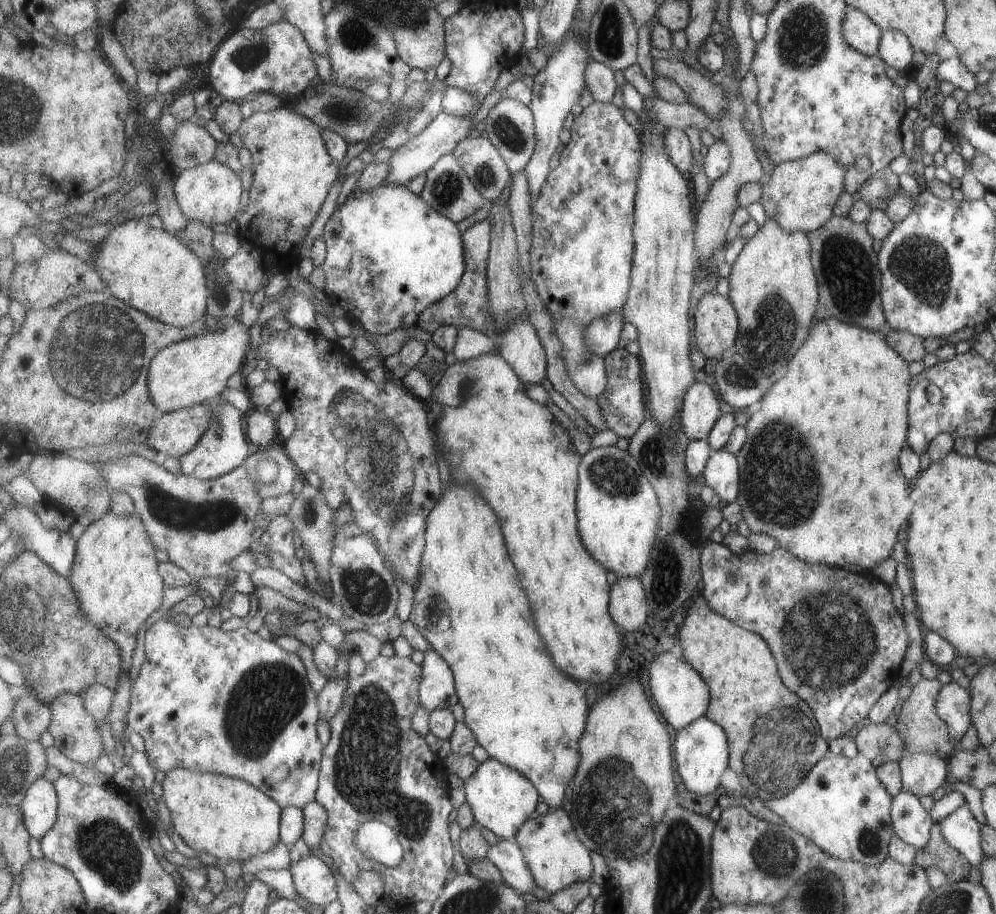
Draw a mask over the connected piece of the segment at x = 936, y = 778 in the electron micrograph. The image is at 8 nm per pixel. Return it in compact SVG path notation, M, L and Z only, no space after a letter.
M913 753L903 756L898 762L901 768L902 785L900 790L907 791L920 798L929 796L935 788L945 782L948 762L935 756L935 753Z

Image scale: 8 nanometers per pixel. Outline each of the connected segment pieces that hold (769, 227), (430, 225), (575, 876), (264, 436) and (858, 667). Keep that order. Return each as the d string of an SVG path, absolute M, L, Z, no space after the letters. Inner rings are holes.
M767 219L741 248L741 254L731 265L729 298L740 316L740 336L737 337L736 352L757 365L765 374L783 371L796 354L801 342L807 338L809 328L815 324L814 310L818 299L817 281L810 261L810 244L807 235L801 231L785 231L775 219Z
M379 185L370 191L352 191L347 199L336 207L332 216L325 224L323 236L326 243L326 257L321 268L325 272L326 284L323 291L330 300L331 306L340 306L345 310L346 316L351 320L358 320L363 330L370 334L389 334L396 328L406 328L412 325L417 326L421 313L434 302L440 301L445 296L450 295L460 285L467 269L467 256L464 249L464 234L457 228L457 223L453 222L445 215L431 210L428 202L422 199L421 195L416 195L405 185Z
M564 806L525 821L515 837L543 895L550 897L573 883L591 880L595 872L592 850L578 837L570 810Z
M252 408L246 415L247 437L255 448L271 446L275 435L279 434L277 417L263 408Z
M711 540L702 552L702 581L704 582L704 589L702 590L701 596L708 600L711 608L720 615L737 623L746 631L758 634L767 644L772 656L785 656L793 672L787 668L787 664L781 664L781 680L785 682L785 686L789 686L789 690L801 688L801 698L803 698L812 709L812 713L815 715L815 721L819 726L820 737L826 742L847 735L853 726L859 727L860 720L865 718L869 709L877 702L879 696L899 677L899 664L901 664L903 654L905 654L905 648L907 648L905 628L903 628L901 616L897 614L897 610L895 610L895 606L893 606L893 602L891 602L891 592L889 592L889 588L885 586L885 583L881 584L879 579L869 574L869 572L859 574L846 571L845 569L828 567L827 565L810 565L795 558L789 551L781 547L767 554L760 555L756 551L747 550L743 552L741 556L737 556L737 554L733 554L733 552L725 546L725 543L716 543Z

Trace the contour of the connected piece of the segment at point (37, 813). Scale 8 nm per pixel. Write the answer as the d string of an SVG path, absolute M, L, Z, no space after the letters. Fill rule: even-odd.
M45 777L34 782L21 808L25 826L40 841L56 825L60 813L60 798L55 784Z

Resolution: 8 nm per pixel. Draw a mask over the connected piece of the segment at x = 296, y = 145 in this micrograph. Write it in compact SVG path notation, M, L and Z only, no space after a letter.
M279 107L269 112L255 111L250 117L243 119L237 134L242 139L243 146L252 152L254 173L249 189L248 205L240 210L235 220L239 228L237 231L239 249L226 260L226 269L235 286L241 292L252 295L269 286L271 274L291 272L303 258L301 255L303 242L315 218L319 216L319 210L325 204L331 186L339 178L340 162L333 160L322 128L309 117L293 109Z

